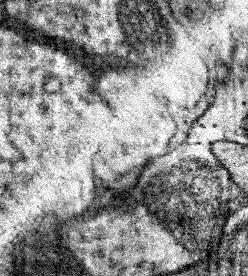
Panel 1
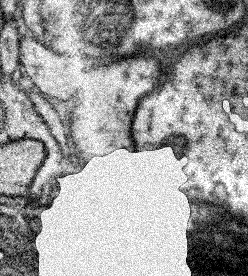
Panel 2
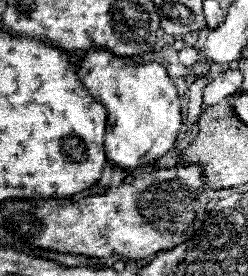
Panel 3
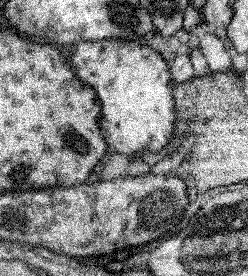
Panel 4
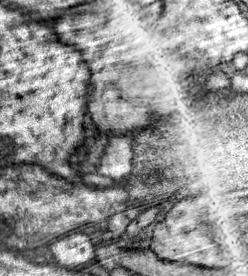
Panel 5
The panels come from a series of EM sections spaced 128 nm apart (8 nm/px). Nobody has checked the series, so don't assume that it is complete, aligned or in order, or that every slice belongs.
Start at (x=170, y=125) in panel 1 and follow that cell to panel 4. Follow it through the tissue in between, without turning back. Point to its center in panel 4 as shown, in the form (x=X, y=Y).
(x=137, y=110)

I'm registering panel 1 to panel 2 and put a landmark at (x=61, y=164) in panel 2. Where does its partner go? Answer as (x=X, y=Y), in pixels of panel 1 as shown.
(x=179, y=160)

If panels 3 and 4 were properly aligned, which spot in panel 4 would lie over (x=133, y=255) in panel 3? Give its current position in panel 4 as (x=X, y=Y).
(x=131, y=255)

